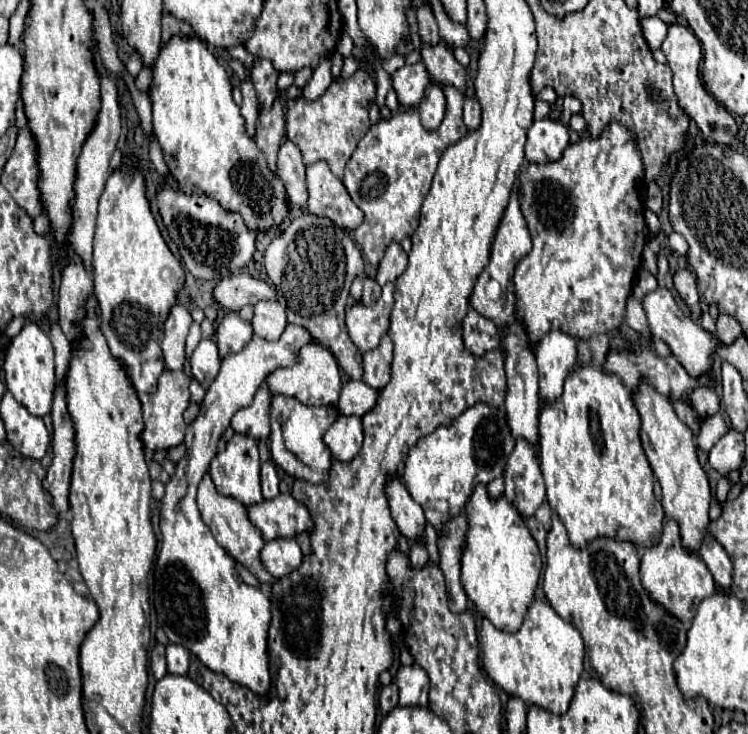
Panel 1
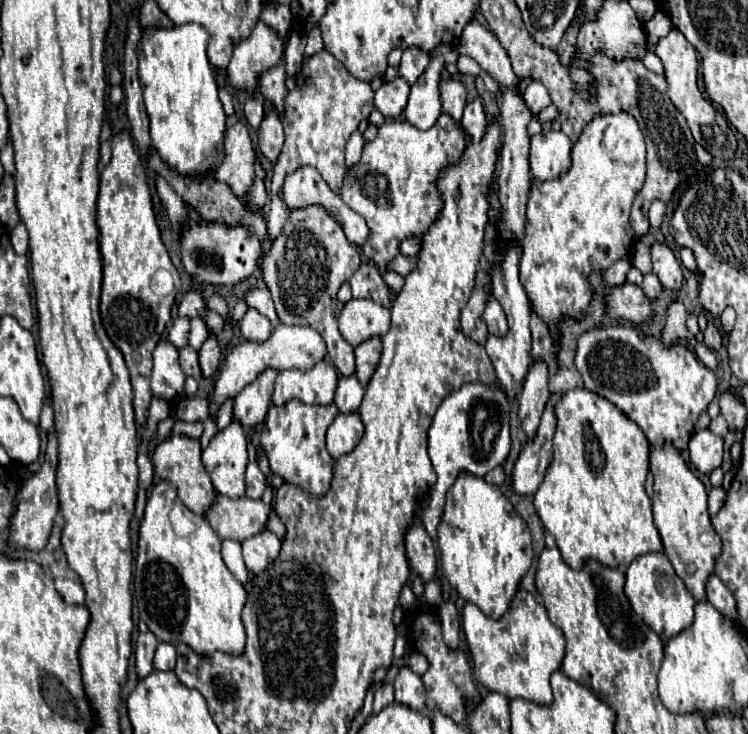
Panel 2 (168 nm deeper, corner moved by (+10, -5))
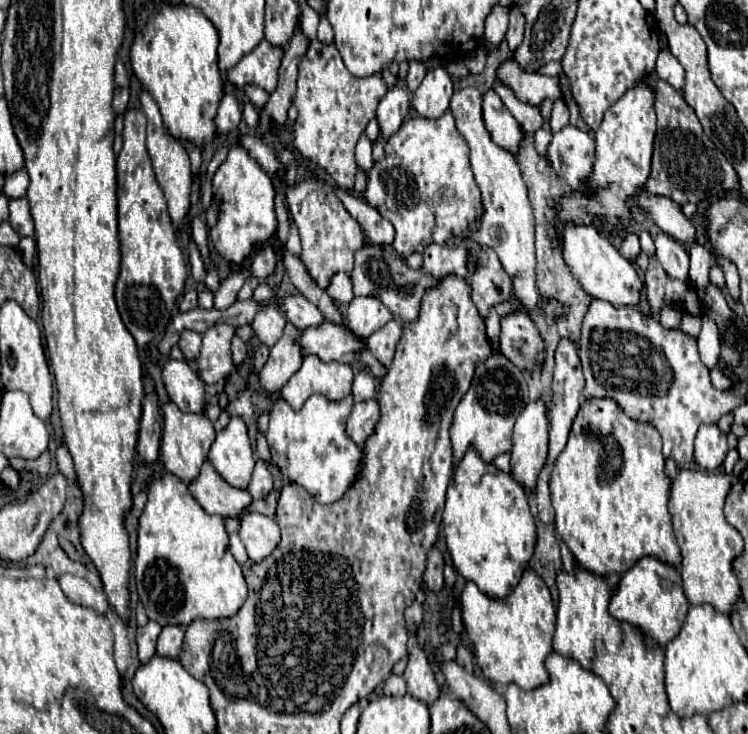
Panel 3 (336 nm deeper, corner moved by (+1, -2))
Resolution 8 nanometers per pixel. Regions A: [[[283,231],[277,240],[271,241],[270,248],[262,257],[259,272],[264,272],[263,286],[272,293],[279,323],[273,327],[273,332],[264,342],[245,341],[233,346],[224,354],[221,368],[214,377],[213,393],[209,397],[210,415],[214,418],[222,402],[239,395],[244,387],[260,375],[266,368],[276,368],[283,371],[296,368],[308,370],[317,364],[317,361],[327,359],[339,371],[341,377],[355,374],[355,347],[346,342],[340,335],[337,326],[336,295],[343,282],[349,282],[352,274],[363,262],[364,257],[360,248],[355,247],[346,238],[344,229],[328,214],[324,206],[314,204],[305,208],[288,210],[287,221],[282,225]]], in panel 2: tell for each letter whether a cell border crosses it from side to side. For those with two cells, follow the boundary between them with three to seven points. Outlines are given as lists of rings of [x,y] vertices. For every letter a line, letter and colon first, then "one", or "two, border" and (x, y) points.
A: two, border (279, 323), (305, 324), (313, 327), (323, 339), (326, 348), (326, 358)

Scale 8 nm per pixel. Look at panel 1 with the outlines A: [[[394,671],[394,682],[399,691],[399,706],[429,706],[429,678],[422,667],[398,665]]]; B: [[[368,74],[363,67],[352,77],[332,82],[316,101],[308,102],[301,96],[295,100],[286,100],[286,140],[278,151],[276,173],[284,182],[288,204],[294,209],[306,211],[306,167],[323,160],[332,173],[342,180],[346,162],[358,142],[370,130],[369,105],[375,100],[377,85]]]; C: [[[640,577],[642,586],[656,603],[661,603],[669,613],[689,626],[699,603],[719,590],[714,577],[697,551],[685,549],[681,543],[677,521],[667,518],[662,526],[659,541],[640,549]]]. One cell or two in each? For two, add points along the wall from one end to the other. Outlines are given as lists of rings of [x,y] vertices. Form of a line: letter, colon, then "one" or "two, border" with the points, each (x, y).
A: one
B: two, border (286, 139), (290, 140), (297, 147), (301, 153), (302, 161), (307, 165)
C: one

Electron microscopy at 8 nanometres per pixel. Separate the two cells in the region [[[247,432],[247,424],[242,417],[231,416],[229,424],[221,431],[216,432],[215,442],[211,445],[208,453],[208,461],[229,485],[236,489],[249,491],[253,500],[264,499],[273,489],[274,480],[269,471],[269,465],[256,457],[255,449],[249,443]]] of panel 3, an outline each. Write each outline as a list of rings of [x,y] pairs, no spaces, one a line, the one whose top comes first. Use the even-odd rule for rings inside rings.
[[[231,416],[229,424],[216,432],[208,461],[218,475],[236,489],[246,490],[251,482],[257,457],[249,443],[247,424],[242,417]]]
[[[257,458],[252,471],[251,482],[246,489],[253,496],[253,500],[264,499],[274,487],[274,480],[268,466],[262,459]]]

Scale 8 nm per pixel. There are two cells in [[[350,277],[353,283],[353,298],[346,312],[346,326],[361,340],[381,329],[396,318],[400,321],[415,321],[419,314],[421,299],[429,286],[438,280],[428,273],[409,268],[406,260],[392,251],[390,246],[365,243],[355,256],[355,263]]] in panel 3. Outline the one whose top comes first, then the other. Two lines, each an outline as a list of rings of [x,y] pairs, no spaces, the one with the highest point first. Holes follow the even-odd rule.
[[[365,243],[355,256],[355,263],[350,277],[355,296],[372,296],[382,301],[385,307],[400,321],[415,321],[419,314],[421,299],[429,286],[438,280],[428,273],[409,268],[406,260],[392,251],[390,246]]]
[[[372,296],[353,298],[348,305],[346,316],[348,330],[361,340],[366,339],[369,334],[381,329],[394,319],[388,307]]]

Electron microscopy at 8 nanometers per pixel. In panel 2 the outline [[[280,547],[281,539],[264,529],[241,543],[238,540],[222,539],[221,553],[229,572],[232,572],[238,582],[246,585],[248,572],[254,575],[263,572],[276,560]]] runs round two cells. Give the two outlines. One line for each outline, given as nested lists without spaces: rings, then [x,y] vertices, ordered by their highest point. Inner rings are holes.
[[[268,529],[243,540],[241,549],[248,571],[254,575],[263,572],[273,560],[276,560],[280,553],[280,547],[281,539]]]
[[[222,539],[221,553],[229,572],[232,572],[238,582],[246,585],[249,571],[244,563],[241,543],[238,540]]]

